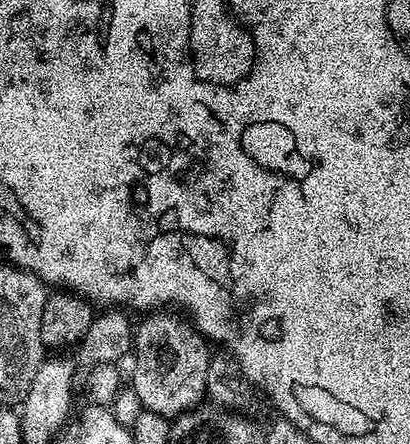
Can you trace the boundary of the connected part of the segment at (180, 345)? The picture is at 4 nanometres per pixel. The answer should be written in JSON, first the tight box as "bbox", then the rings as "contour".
{"bbox":[131,311,210,419],"contour":[[[153,311],[142,317],[145,318],[136,322],[133,334],[132,352],[135,357],[137,353],[137,362],[133,365],[131,381],[142,410],[172,419],[198,408],[207,397],[210,342],[180,312]]]}

